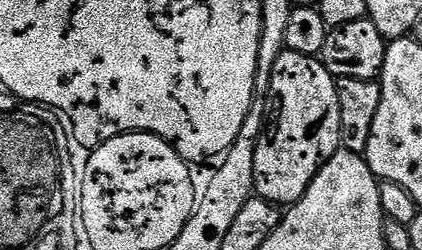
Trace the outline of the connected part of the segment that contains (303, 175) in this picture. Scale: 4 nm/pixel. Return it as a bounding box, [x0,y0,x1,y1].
[254,49,341,207]

